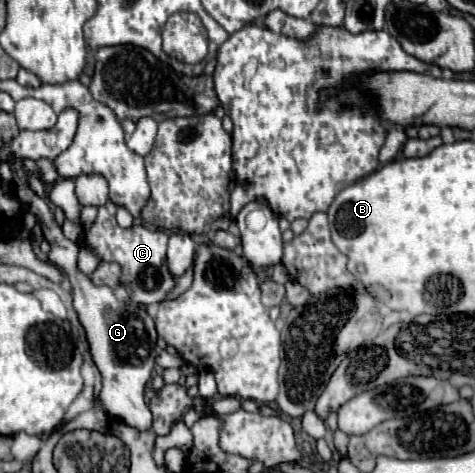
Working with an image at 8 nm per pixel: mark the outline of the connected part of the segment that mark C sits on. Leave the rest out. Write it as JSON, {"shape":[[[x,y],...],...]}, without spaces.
{"shape":[[[106,202],[98,208],[98,218],[86,230],[82,230],[80,244],[90,248],[100,260],[116,262],[122,268],[120,286],[128,292],[128,300],[132,304],[154,304],[162,302],[164,296],[172,290],[174,278],[166,266],[166,244],[168,234],[158,228],[150,228],[146,224],[134,224],[130,228],[120,228],[116,222],[116,204]]]}

